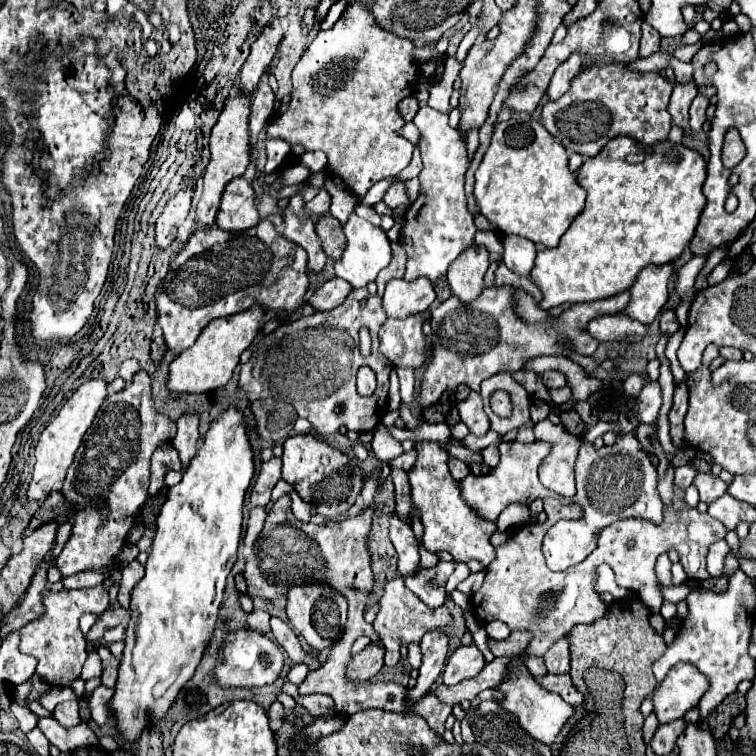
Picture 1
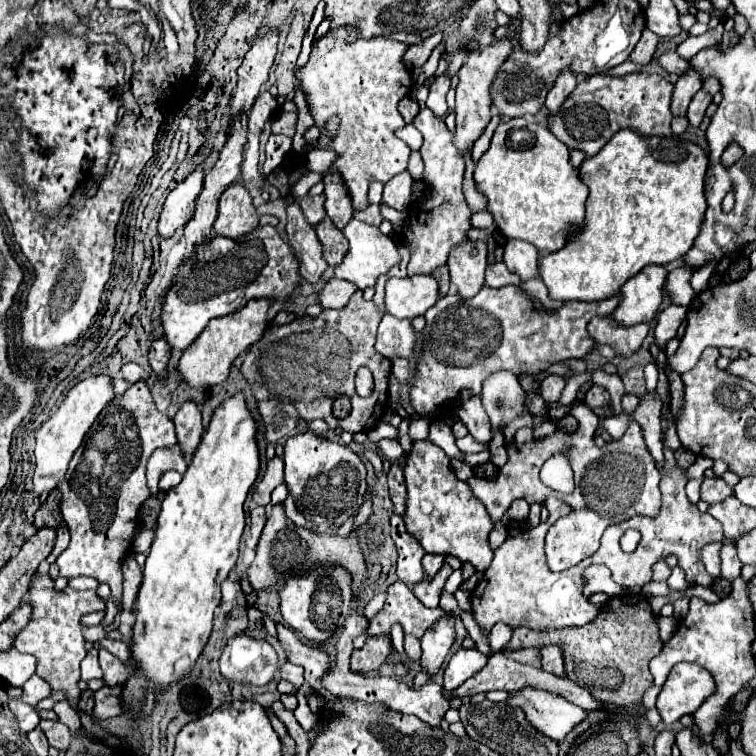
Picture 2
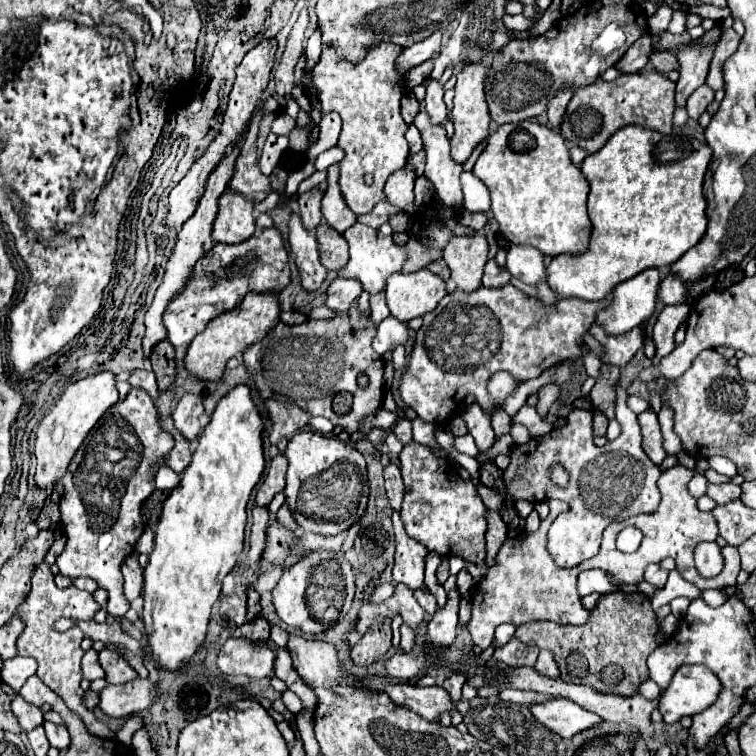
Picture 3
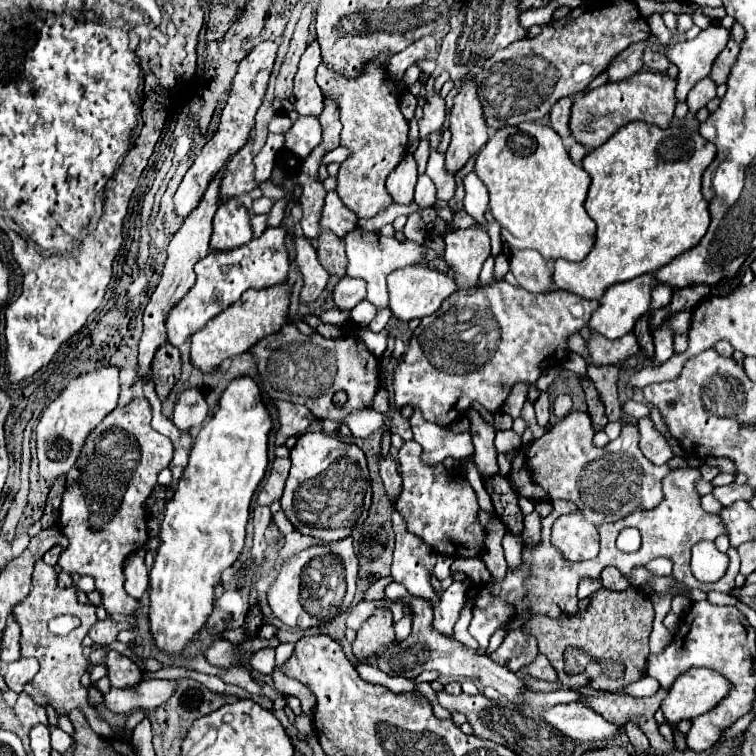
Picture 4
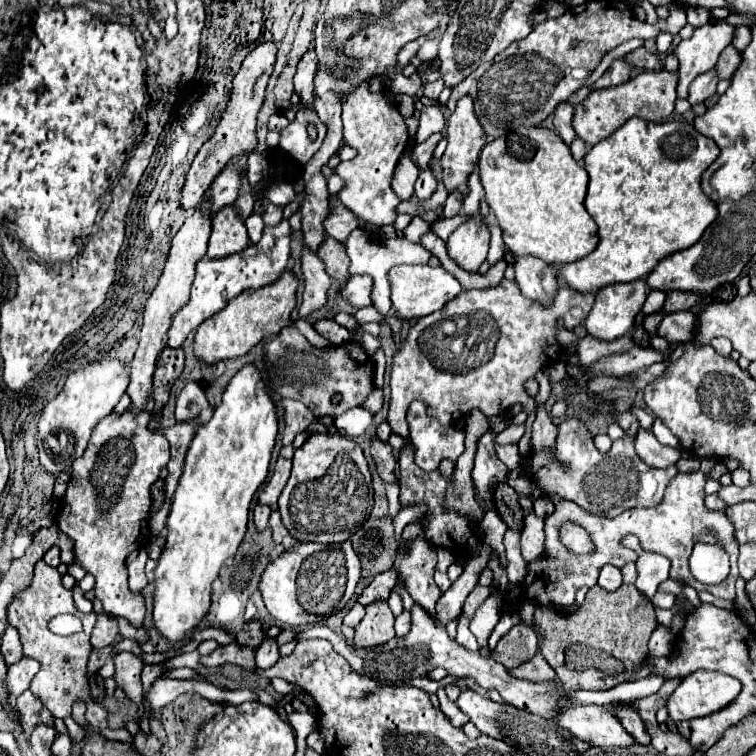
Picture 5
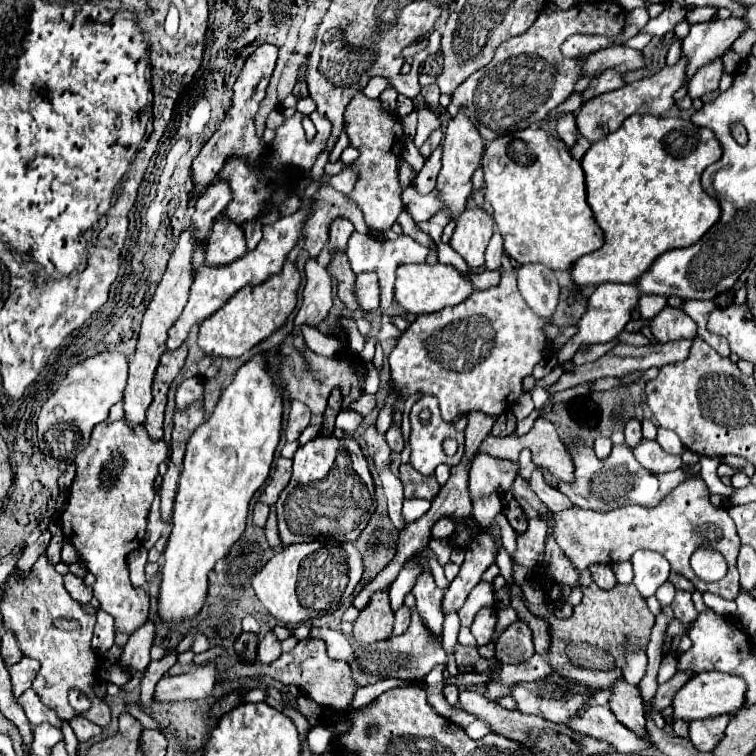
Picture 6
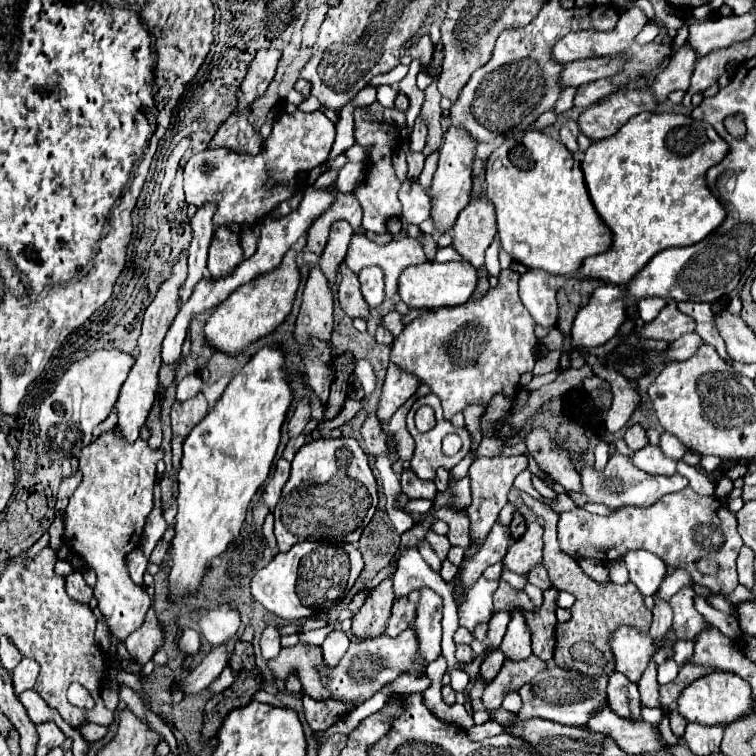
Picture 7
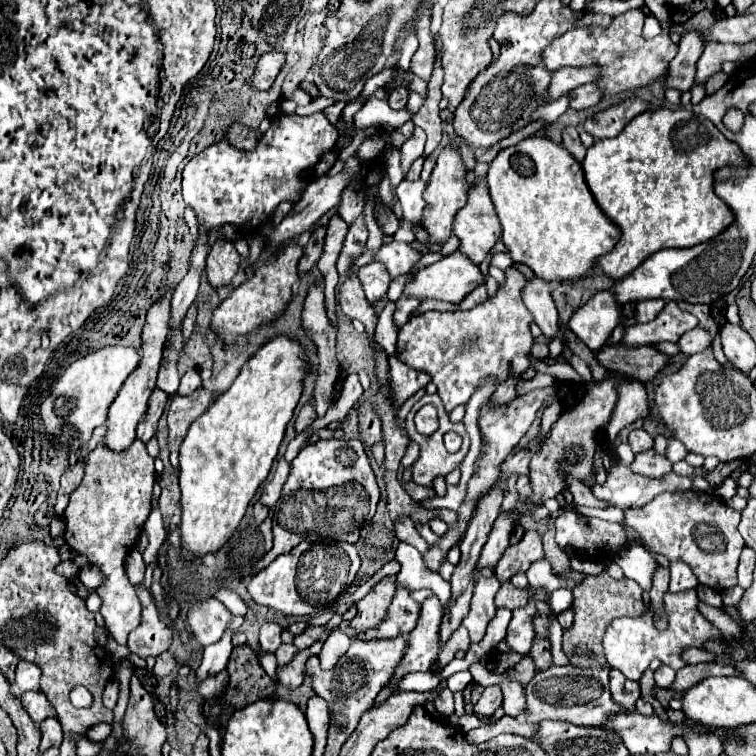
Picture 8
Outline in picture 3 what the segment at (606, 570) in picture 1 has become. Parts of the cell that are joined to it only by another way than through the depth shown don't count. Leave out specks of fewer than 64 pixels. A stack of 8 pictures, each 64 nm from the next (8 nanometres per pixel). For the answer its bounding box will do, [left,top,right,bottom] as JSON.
[578,570,618,596]

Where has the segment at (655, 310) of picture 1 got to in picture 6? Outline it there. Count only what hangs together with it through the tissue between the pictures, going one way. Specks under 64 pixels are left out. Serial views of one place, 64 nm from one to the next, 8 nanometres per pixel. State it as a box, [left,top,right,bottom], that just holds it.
[558,284,640,362]

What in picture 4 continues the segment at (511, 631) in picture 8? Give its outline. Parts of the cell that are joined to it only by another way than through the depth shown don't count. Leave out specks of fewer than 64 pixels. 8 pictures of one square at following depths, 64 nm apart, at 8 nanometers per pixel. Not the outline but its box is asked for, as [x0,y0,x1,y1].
[492,630,538,672]

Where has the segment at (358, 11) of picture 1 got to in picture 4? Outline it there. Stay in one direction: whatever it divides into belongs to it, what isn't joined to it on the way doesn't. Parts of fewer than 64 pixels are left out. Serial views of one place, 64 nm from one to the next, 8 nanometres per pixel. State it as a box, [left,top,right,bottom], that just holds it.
[268,60,408,218]

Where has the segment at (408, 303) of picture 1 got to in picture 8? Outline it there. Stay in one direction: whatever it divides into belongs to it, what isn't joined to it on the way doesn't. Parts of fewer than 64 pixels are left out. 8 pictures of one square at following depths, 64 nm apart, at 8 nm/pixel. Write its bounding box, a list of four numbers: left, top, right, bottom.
[404,252,484,304]

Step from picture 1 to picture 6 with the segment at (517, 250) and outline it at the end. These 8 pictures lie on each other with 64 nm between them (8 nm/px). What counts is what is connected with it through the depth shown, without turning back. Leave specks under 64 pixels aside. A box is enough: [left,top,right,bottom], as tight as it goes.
[518,264,560,318]

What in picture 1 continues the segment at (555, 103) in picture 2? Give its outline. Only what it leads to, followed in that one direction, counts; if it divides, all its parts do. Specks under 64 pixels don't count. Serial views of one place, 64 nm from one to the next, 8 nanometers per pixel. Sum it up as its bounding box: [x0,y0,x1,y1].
[548,52,582,100]

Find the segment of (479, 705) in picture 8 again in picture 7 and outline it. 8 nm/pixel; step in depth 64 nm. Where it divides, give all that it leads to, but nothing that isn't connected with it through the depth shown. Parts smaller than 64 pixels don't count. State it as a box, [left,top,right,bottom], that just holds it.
[482,656,548,708]

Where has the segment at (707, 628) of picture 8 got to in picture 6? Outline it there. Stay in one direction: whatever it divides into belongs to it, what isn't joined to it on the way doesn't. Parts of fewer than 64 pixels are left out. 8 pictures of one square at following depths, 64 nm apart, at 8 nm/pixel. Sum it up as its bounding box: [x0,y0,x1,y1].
[624,590,698,686]

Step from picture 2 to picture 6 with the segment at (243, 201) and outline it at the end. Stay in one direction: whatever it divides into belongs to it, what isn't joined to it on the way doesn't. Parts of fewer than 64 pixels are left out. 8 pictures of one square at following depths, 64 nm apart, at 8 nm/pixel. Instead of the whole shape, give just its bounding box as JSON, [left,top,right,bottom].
[206,214,246,264]

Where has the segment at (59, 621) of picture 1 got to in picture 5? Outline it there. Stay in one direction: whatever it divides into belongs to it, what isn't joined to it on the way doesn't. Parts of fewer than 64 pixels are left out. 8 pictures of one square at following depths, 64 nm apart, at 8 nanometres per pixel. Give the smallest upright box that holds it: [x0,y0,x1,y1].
[8,560,106,730]

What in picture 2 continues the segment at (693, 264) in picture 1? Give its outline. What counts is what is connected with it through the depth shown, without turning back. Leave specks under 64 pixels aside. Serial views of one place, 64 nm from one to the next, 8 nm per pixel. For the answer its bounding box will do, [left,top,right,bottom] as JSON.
[666,266,696,306]

